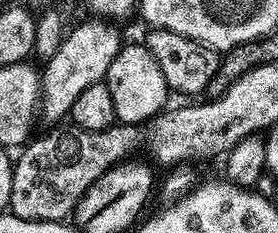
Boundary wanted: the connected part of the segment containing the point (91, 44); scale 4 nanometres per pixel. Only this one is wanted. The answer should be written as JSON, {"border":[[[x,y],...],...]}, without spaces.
{"border":[[[100,20],[82,22],[74,31],[67,33],[62,39],[60,48],[50,58],[45,59],[40,70],[40,118],[50,124],[58,124],[70,113],[72,104],[76,104],[76,96],[84,92],[92,84],[103,81],[120,49],[118,34],[109,30]]]}

